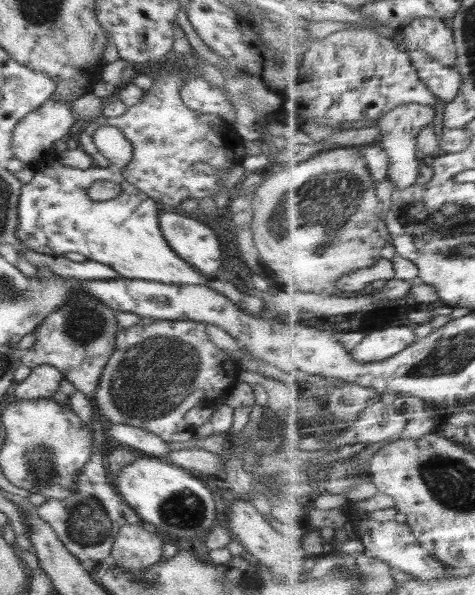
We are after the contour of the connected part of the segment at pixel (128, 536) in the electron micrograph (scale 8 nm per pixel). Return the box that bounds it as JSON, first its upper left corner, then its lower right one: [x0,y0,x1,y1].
[111,523,162,569]

